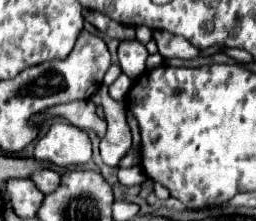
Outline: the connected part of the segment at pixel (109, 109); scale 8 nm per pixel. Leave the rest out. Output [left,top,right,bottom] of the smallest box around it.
[91,86,131,166]

